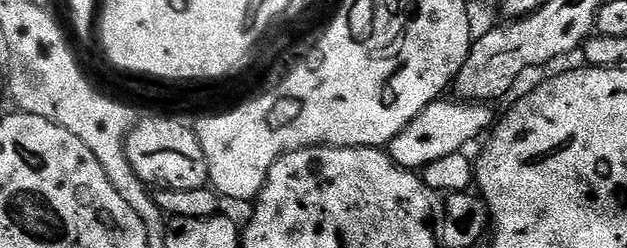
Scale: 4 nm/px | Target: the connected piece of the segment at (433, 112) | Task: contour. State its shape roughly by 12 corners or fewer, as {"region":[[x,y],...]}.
{"region":[[437,100],[389,142],[423,171],[493,129],[488,104]]}

